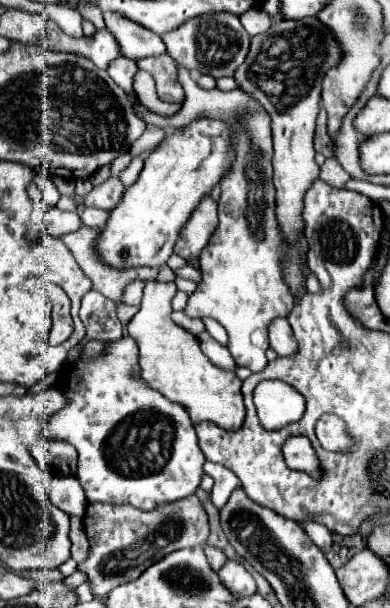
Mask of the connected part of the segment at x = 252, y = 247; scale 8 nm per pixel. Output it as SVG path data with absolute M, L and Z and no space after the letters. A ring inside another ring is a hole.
M177 66L177 78L185 90L183 108L171 116L155 116L149 108L141 106L137 110L147 126L151 128L183 128L199 116L221 118L233 122L239 128L233 138L237 146L237 158L231 172L221 180L221 200L219 200L219 224L211 236L207 248L201 252L201 282L197 290L189 296L185 314L191 318L213 318L217 320L229 336L229 352L239 366L247 366L253 372L261 372L267 366L265 352L269 348L267 326L277 316L287 316L295 298L281 278L281 250L285 244L279 236L279 226L275 222L275 188L271 186L271 126L267 112L241 90L221 92L217 88L203 90L191 78L187 70Z

